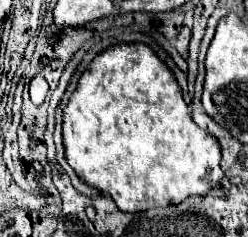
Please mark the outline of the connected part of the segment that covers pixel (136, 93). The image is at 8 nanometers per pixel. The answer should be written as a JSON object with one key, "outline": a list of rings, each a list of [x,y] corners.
{"outline":[[[121,43],[121,45],[113,45],[107,47],[105,51],[101,51],[89,65],[89,69],[81,75],[77,89],[73,91],[67,107],[63,109],[63,145],[65,145],[65,157],[67,163],[75,169],[75,173],[79,177],[83,177],[83,181],[91,187],[97,187],[105,193],[111,195],[111,199],[115,201],[115,205],[125,211],[125,213],[133,213],[133,211],[145,211],[151,207],[167,207],[171,203],[181,203],[183,199],[191,197],[191,195],[205,195],[211,187],[215,187],[221,179],[223,179],[223,169],[219,165],[221,161],[221,149],[219,143],[201,127],[197,127],[189,115],[189,107],[185,105],[183,97],[181,97],[181,89],[177,85],[177,79],[173,77],[173,73],[169,71],[169,67],[153,53],[151,47],[143,45],[143,43]]]}

